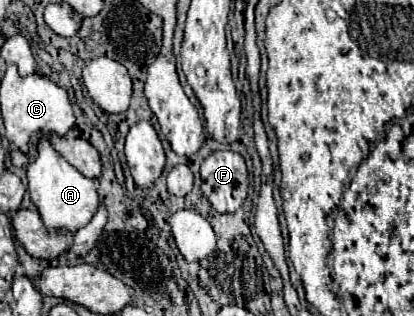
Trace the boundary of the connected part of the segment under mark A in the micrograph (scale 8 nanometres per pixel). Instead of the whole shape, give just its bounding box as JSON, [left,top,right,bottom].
[26,139,100,233]

